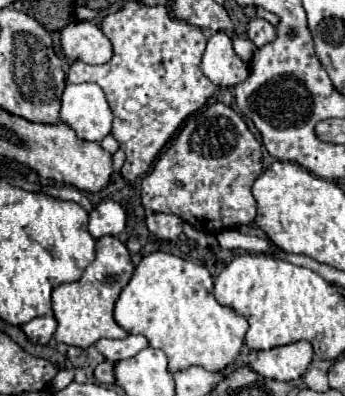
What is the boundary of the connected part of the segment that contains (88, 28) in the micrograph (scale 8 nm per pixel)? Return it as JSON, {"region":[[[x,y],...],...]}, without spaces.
{"region":[[[90,21],[66,25],[60,31],[60,45],[68,59],[84,61],[88,65],[102,65],[110,61],[112,55],[110,39]]]}

